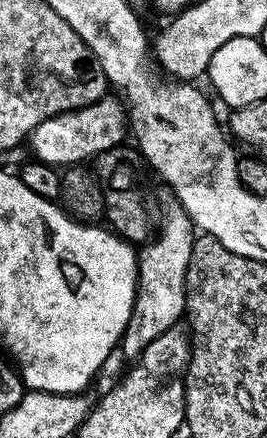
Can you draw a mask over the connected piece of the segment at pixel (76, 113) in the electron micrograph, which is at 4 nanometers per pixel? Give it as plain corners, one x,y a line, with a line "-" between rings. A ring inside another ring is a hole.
108,95
83,109
68,109
66,113
58,113
56,117
45,119
30,135
30,156
47,165
68,167
90,162
100,153
114,149
124,140
123,129
125,133
125,126
129,121
124,102
114,96

